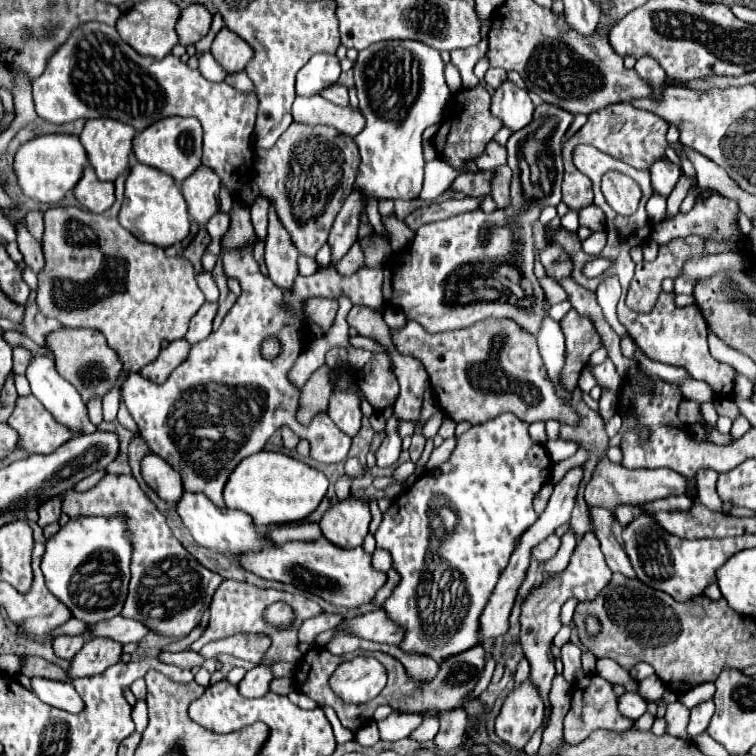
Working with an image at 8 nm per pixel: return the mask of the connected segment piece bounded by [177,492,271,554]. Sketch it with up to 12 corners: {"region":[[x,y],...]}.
{"region":[[185,492],[177,514],[205,548],[269,546],[239,510]]}

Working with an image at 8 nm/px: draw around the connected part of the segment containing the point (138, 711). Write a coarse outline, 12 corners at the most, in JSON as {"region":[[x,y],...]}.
{"region":[[139,700],[133,708],[137,732],[147,728],[147,702]]}

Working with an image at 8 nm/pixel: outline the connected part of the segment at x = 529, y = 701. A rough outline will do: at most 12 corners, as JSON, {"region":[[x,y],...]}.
{"region":[[531,680],[503,702],[495,734],[523,750],[543,724],[543,700]]}

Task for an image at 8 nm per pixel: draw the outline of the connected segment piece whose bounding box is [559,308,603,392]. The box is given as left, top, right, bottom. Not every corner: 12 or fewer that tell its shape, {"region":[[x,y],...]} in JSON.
{"region":[[577,310],[561,318],[563,384],[577,388],[581,368],[603,346],[592,321]]}

